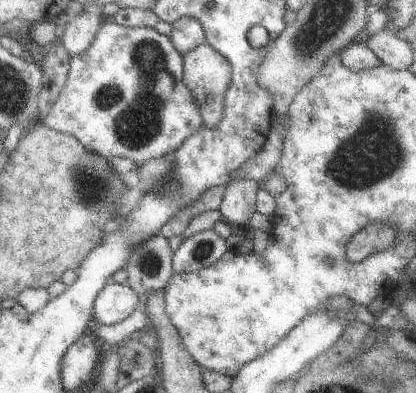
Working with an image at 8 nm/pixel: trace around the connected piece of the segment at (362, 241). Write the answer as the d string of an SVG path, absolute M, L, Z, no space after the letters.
M384 221L371 222L346 243L346 260L348 263L360 263L371 254L391 247L398 236L394 225Z

